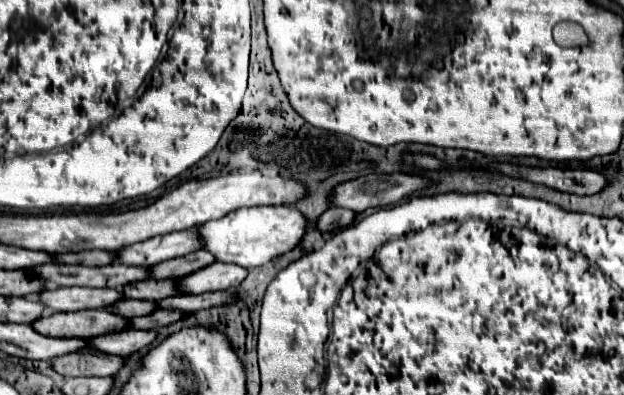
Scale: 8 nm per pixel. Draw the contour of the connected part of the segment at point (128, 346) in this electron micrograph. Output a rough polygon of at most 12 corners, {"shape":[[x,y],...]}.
{"shape":[[129,329],[89,339],[93,349],[133,355],[159,337],[157,331]]}

